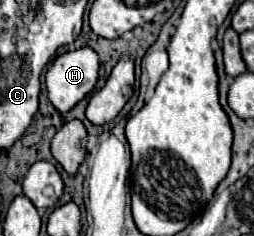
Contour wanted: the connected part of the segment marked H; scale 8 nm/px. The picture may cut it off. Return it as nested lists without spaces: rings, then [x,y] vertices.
[[[80,48],[58,56],[46,72],[46,90],[58,112],[72,110],[98,82],[100,60],[92,48]]]

